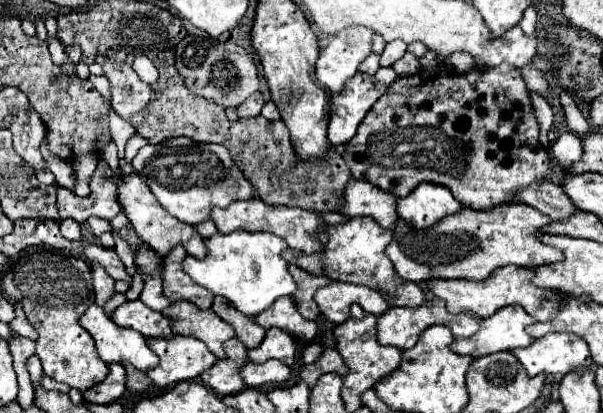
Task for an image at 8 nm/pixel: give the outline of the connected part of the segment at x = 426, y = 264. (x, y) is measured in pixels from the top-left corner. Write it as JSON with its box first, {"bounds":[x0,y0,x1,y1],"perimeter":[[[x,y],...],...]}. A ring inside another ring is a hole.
{"bounds":[386,203,562,283],"perimeter":[[[506,203],[490,211],[462,207],[458,213],[444,217],[428,229],[414,229],[398,219],[394,239],[386,247],[388,259],[394,263],[402,279],[422,283],[430,277],[440,279],[488,279],[496,267],[538,267],[562,261],[562,253],[538,241],[540,227],[550,223],[546,215],[522,203]]]}

